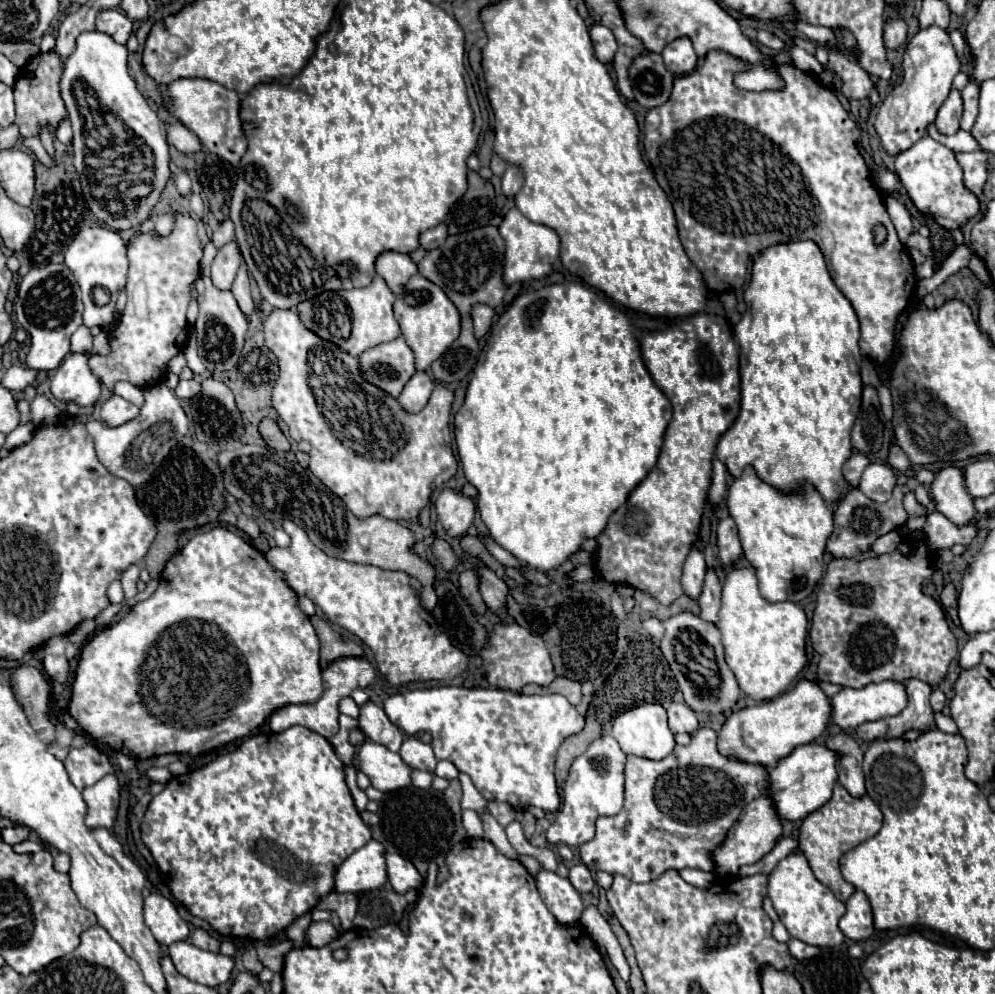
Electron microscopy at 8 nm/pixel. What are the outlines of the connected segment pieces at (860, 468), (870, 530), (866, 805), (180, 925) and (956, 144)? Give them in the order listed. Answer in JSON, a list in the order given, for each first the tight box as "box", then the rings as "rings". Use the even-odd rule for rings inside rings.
[{"box":[842,452,870,486],"rings":[[[854,452],[854,454],[846,460],[846,464],[844,464],[844,468],[842,468],[846,482],[848,482],[850,486],[858,486],[860,476],[862,476],[862,472],[864,472],[864,468],[866,468],[868,464],[870,464],[870,460],[868,460],[864,454]]]},{"box":[826,486,908,558],"rings":[[[896,486],[894,494],[888,502],[878,504],[870,498],[866,498],[858,488],[852,488],[838,504],[836,512],[834,512],[834,532],[828,538],[826,550],[834,556],[834,558],[854,558],[856,552],[866,552],[876,538],[900,528],[902,524],[906,524],[908,514],[902,506],[902,498],[908,492],[906,486]]]},{"box":[798,782,882,902],"rings":[[[838,782],[834,784],[834,798],[830,798],[822,808],[818,808],[816,812],[808,814],[802,820],[802,826],[798,832],[798,848],[806,856],[814,876],[824,886],[828,886],[838,900],[846,902],[850,898],[850,894],[854,892],[854,886],[848,884],[838,870],[840,856],[844,852],[848,852],[850,848],[858,846],[860,842],[868,840],[870,836],[874,836],[880,830],[880,826],[882,826],[882,812],[872,802],[872,798],[866,794],[860,798],[854,798]]]},{"box":[144,892,190,946],"rings":[[[156,892],[144,900],[144,922],[154,934],[154,938],[164,946],[186,940],[190,934],[188,924],[180,918],[176,906]]]},{"box":[928,124,978,152],"rings":[[[932,124],[932,126],[928,128],[928,134],[930,134],[934,140],[938,140],[940,144],[944,144],[946,148],[954,150],[954,152],[976,152],[976,150],[978,150],[978,142],[972,138],[970,132],[964,132],[964,130],[958,130],[958,132],[952,134],[952,136],[942,136],[942,134],[936,130],[936,126]]]}]

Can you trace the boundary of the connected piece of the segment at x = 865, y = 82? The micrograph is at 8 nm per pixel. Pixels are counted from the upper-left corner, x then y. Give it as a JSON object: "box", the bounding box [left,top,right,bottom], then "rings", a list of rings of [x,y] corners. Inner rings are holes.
{"box":[828,48,880,106],"rings":[[[830,48],[828,54],[828,68],[836,74],[840,80],[840,90],[848,100],[870,100],[872,106],[880,102],[878,90],[870,76],[848,56],[844,56],[838,48]]]}

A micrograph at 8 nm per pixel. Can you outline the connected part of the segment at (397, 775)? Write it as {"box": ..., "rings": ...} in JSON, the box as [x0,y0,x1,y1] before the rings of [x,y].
{"box":[358,740,410,792],"rings":[[[366,740],[358,750],[358,770],[364,772],[380,792],[392,792],[410,784],[410,768],[396,752]]]}

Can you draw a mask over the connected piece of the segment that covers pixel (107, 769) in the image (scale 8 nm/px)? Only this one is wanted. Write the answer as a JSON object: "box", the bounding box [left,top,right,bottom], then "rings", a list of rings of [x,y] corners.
{"box":[64,746,114,790],"rings":[[[84,746],[84,748],[78,748],[78,750],[72,748],[68,758],[64,760],[64,766],[68,770],[72,784],[78,790],[84,790],[86,786],[92,786],[94,782],[98,782],[102,776],[114,772],[106,754],[98,752],[92,746]]]}

